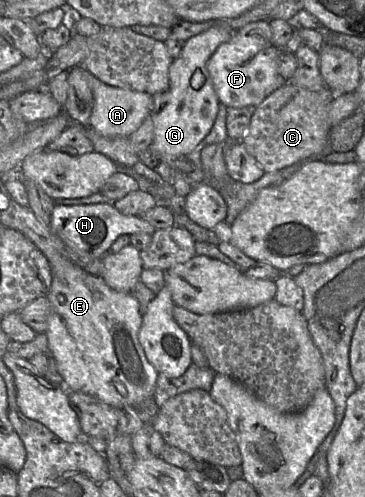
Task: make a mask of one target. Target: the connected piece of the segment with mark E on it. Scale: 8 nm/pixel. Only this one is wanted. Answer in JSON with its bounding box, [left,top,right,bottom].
[45,264,158,409]

